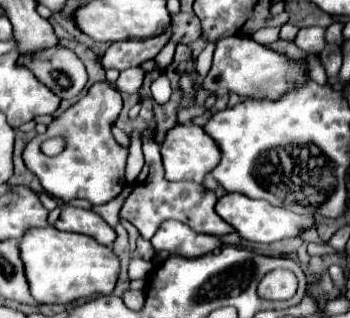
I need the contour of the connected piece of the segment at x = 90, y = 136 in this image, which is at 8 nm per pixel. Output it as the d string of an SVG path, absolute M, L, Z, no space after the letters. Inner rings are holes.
M107 82L93 84L87 94L61 116L57 116L45 134L37 134L23 150L25 166L41 180L43 188L63 204L83 198L91 204L107 204L109 200L117 198L125 188L125 162L129 150L119 146L111 134L111 126L117 120L123 108L121 94ZM63 136L67 146L57 156L45 156L41 152L41 144L49 138Z

